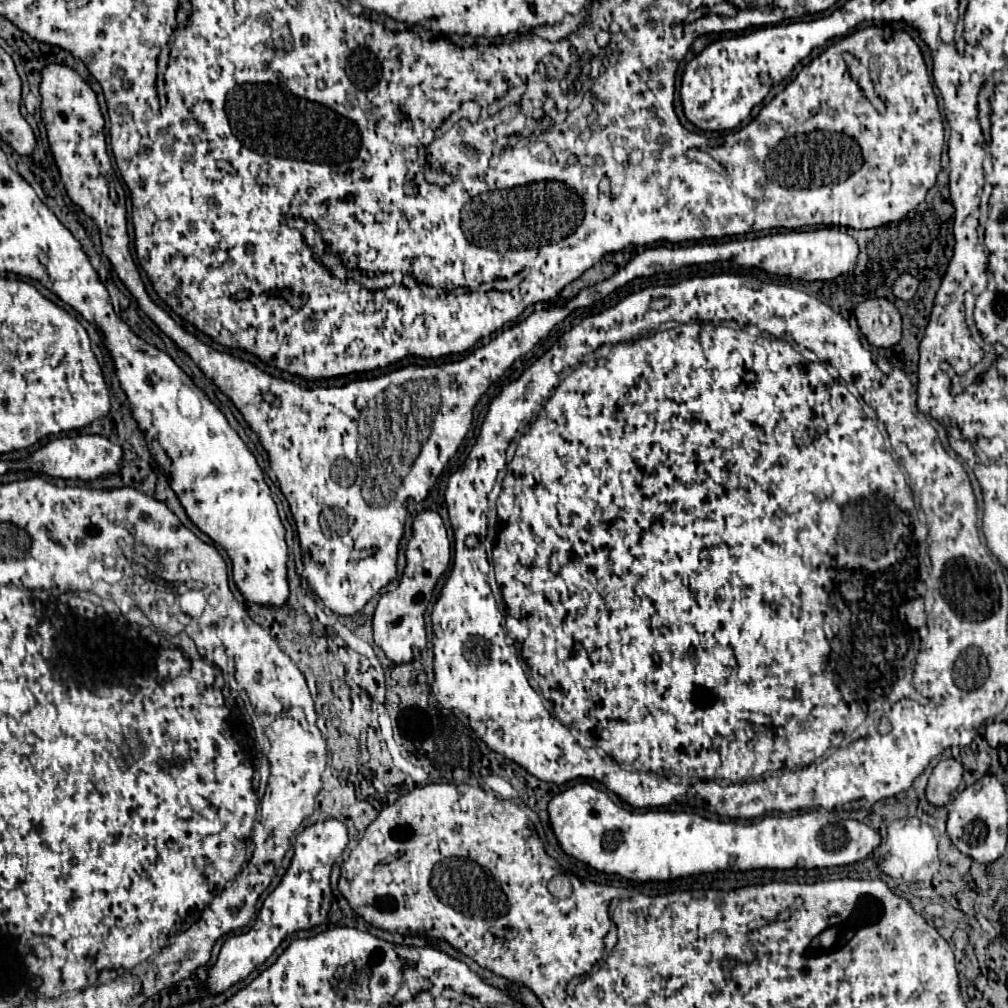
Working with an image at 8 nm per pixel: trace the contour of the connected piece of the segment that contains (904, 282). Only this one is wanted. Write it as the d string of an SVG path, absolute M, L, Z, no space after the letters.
M903 273L897 281L895 281L895 287L893 287L893 293L903 299L903 301L911 301L915 297L919 289L919 279L909 275L909 273Z

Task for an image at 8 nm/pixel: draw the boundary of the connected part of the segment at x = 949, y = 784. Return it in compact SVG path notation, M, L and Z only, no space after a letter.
M957 759L939 761L927 783L927 801L935 807L945 805L957 791L961 777L963 777L963 765Z

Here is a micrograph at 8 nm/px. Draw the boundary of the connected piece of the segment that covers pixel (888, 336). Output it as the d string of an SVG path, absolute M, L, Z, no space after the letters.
M867 299L857 305L855 317L871 345L889 349L901 341L901 313L891 301Z

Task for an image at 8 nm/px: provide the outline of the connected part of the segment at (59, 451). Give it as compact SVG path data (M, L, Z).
M78 434L74 437L62 435L49 440L47 445L35 451L35 471L45 473L49 477L95 481L103 475L119 473L121 459L123 459L123 447L111 443L109 439L103 439L95 434Z

